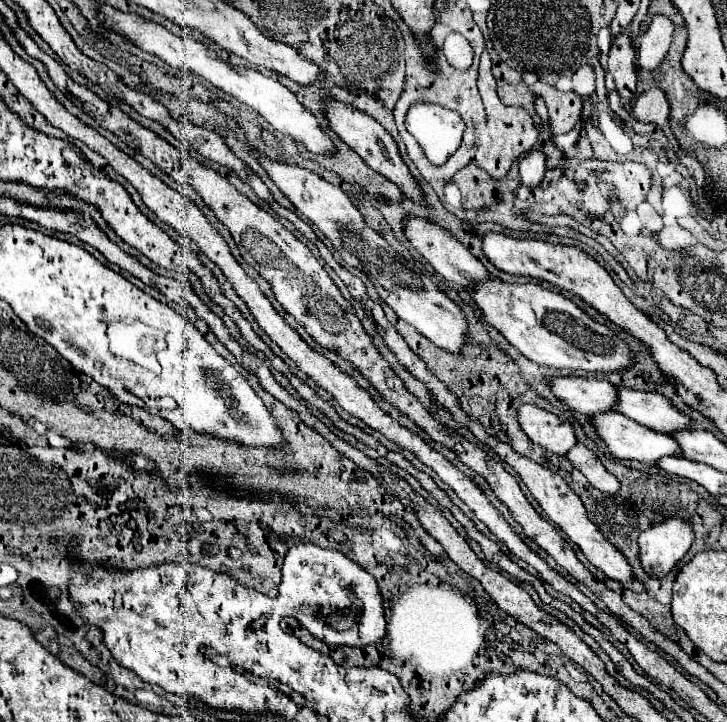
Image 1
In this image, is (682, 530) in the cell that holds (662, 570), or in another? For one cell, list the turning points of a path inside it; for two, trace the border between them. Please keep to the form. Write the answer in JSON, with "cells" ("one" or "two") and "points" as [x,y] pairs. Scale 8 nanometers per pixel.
{"cells":"one","points":[[666,549]]}

